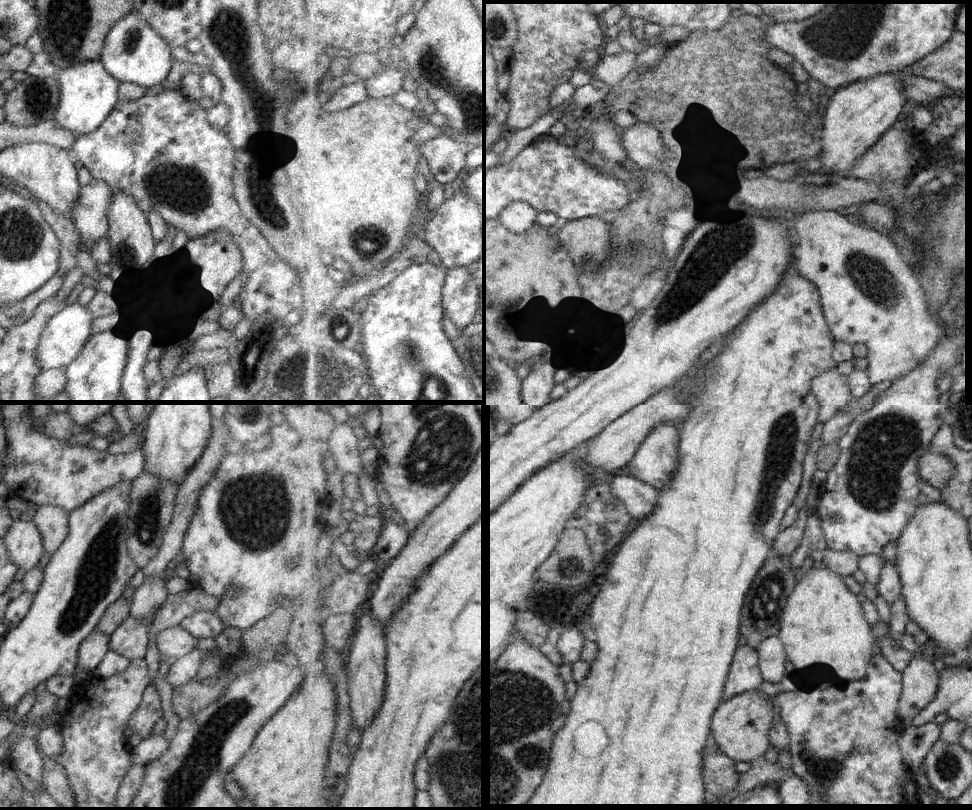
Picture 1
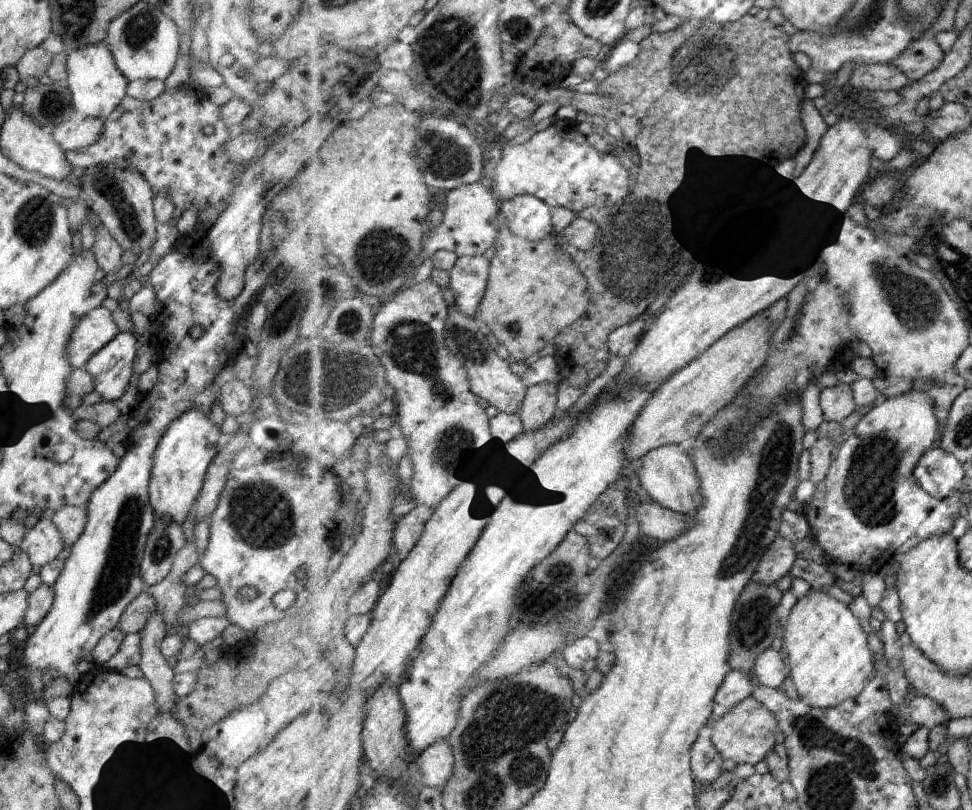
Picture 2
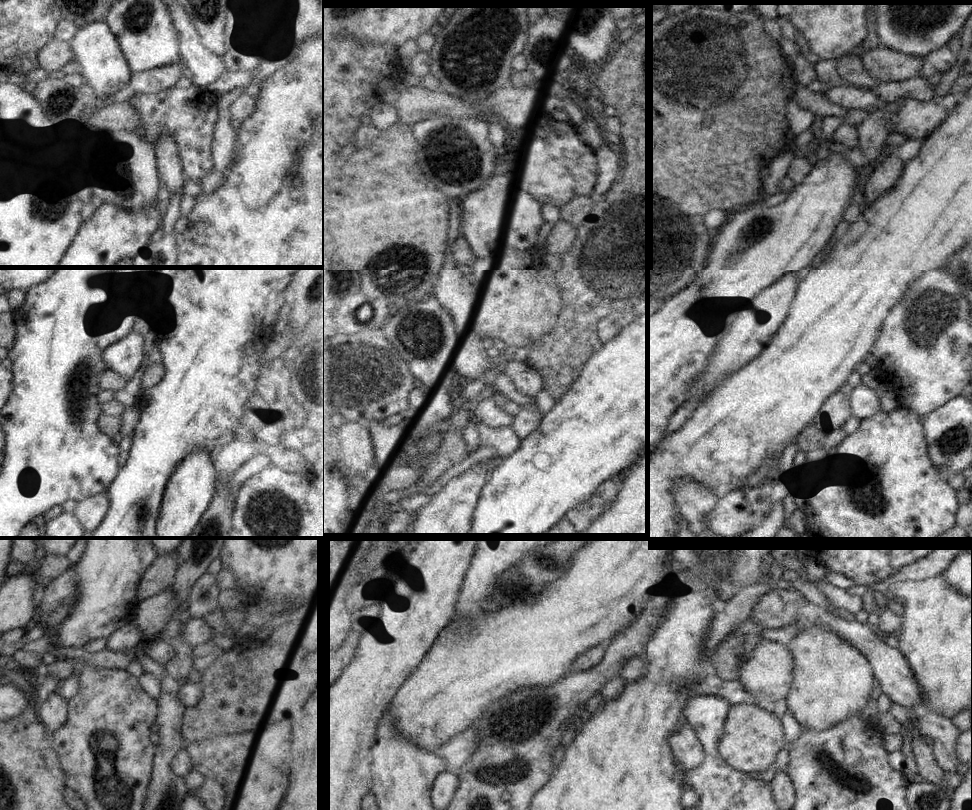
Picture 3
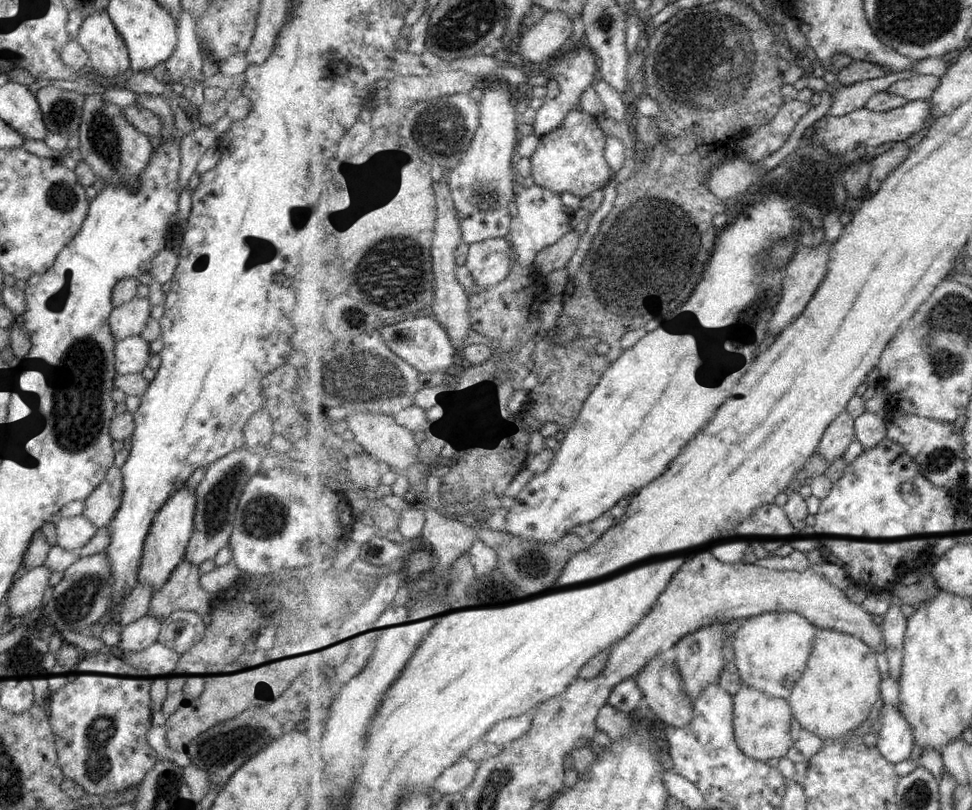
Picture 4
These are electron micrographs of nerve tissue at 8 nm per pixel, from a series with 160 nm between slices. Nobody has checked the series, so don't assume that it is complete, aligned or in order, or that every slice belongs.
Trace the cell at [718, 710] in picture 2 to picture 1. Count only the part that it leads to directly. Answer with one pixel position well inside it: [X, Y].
[745, 676]

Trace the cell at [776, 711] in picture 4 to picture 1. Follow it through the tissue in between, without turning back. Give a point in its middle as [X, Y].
[742, 725]

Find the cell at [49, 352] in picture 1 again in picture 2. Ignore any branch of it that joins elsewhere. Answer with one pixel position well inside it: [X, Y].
[97, 328]

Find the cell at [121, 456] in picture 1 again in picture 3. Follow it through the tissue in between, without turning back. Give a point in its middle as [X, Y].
[53, 451]

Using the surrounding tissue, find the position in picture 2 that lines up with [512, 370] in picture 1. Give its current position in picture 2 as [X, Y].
[519, 367]

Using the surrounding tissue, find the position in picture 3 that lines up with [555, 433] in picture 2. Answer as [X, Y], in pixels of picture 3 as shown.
[544, 422]

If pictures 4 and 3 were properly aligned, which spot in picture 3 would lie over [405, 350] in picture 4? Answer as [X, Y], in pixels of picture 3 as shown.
[414, 343]

